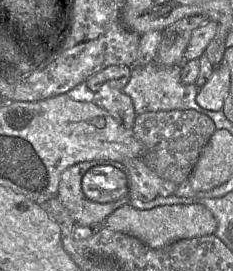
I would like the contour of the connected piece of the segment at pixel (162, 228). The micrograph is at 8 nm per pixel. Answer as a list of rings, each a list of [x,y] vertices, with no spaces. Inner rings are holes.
[[[126,204],[113,211],[103,226],[134,236],[150,248],[159,249],[179,240],[214,235],[217,221],[202,204],[158,206],[147,210],[138,210]]]

